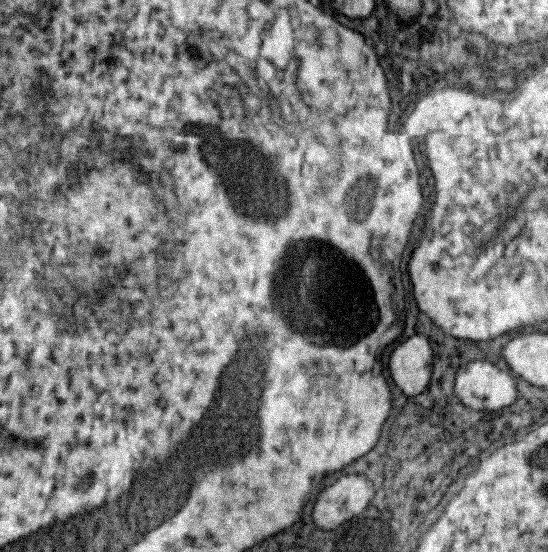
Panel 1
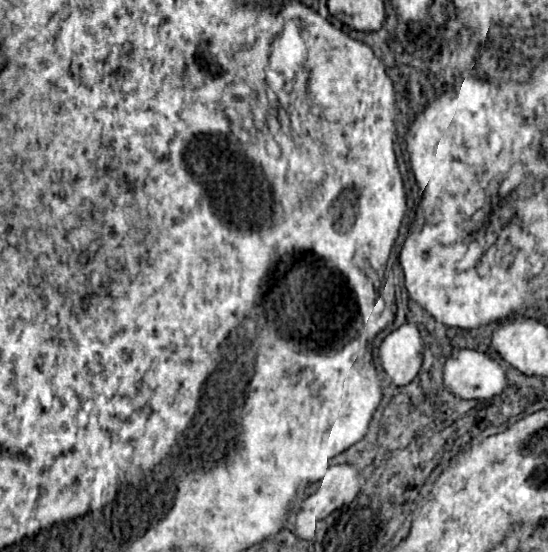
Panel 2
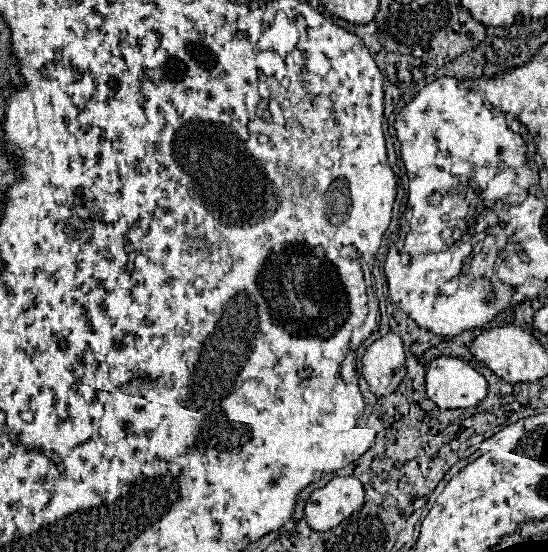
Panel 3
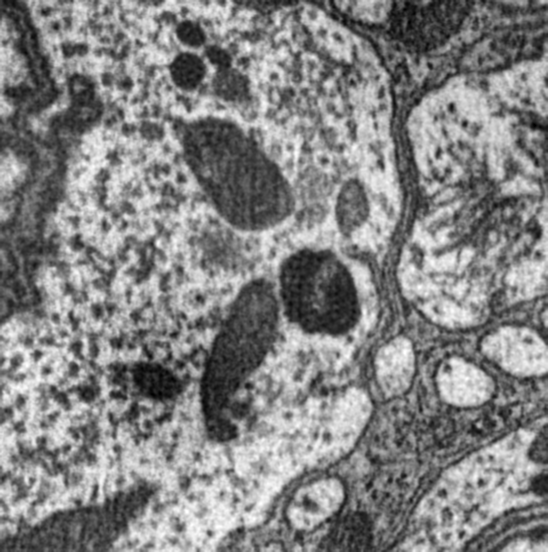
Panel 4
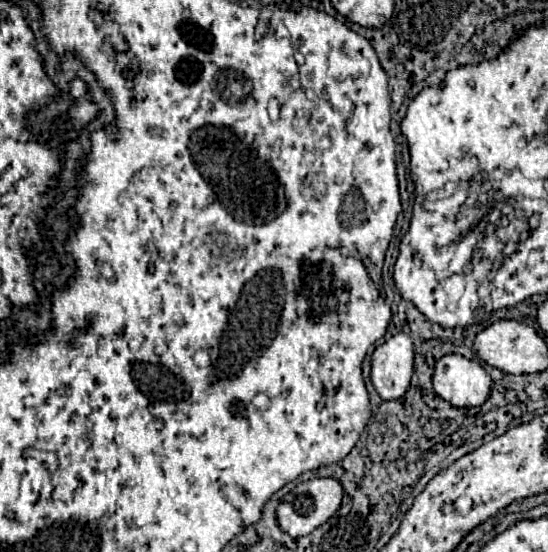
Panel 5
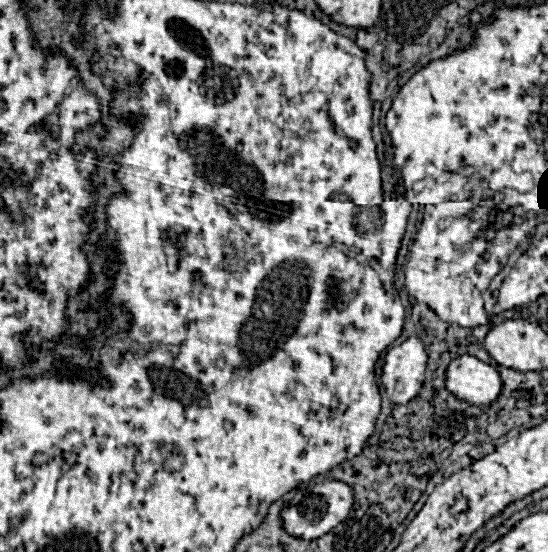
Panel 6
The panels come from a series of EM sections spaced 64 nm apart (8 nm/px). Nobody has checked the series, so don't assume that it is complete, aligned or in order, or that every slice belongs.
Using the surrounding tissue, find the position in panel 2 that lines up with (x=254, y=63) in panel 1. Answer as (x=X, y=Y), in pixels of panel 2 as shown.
(x=263, y=74)

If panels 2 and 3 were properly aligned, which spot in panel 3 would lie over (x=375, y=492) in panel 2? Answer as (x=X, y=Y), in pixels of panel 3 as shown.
(x=384, y=503)

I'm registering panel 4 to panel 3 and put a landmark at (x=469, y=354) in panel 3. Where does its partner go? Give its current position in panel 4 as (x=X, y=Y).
(x=481, y=355)

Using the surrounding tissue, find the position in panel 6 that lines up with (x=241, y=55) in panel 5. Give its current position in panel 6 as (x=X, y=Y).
(x=227, y=53)

